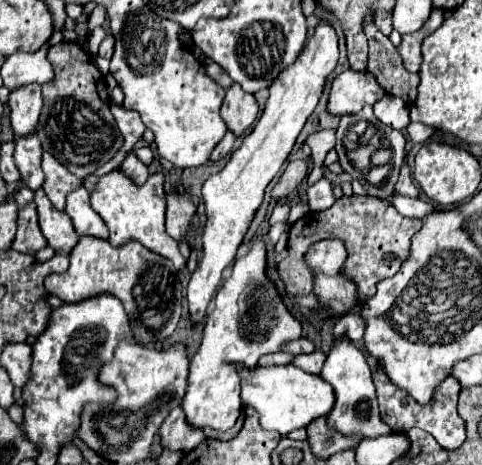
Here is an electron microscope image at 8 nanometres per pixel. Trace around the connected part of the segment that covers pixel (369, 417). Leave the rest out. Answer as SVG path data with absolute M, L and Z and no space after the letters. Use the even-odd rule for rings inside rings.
M346 335L334 339L322 369L322 379L328 381L336 393L336 405L328 415L330 427L352 437L376 437L392 433L392 429L388 429L388 425L380 419L376 389L372 383L372 371L366 361L366 355L356 345L352 345L352 341Z

